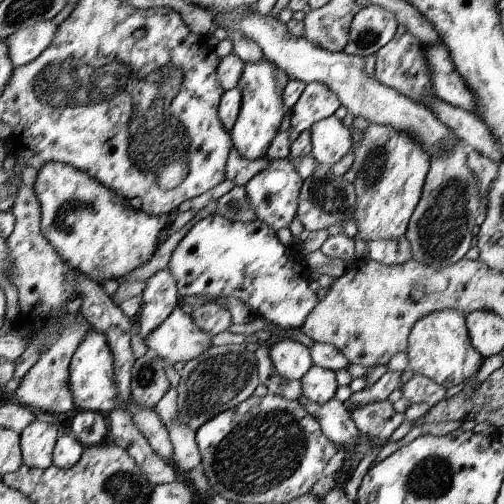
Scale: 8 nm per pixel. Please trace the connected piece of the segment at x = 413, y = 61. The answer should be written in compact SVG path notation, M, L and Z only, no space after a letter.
M405 31L400 38L396 36L377 52L374 78L417 103L420 103L420 100L426 96L432 96L430 70L426 62L427 56L424 56L423 46L421 40L413 37L410 32Z

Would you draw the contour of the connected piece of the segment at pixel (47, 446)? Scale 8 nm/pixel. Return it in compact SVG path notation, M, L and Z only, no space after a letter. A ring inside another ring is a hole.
M34 420L20 434L23 464L46 470L53 465L53 448L59 435L57 424Z

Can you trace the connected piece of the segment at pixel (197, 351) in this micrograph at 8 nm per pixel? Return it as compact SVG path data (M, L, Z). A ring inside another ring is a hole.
M180 305L146 336L144 344L170 364L185 363L208 352L213 337L198 328L193 316L184 312Z

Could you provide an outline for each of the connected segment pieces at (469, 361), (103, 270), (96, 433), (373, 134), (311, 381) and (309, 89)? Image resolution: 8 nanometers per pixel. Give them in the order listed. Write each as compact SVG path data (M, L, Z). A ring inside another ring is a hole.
M442 310L422 316L410 331L407 354L409 366L406 372L411 370L415 374L424 375L447 389L476 376L485 360L471 343L466 317L458 310Z
M48 162L37 172L34 192L41 208L39 227L44 238L54 247L61 259L70 264L70 268L85 274L90 280L102 284L106 280L120 281L148 260L158 250L158 237L166 224L171 222L167 215L152 216L138 208L135 203L116 194L87 172L82 172L68 164Z
M77 411L68 425L68 434L83 447L105 443L107 440L109 423L104 413Z
M376 123L370 124L363 130L362 142L353 148L354 162L351 166L356 169L357 178L354 184L356 195L356 208L354 220L358 232L354 240L374 242L374 240L400 240L406 236L410 217L422 196L422 188L430 166L430 156L422 148L420 142L416 142L407 132L398 132L392 126L382 126Z
M313 365L299 382L303 389L302 394L310 402L318 402L318 404L326 404L328 400L334 397L338 388L336 373L316 365Z
M320 82L307 83L298 102L291 108L288 137L293 143L300 132L308 131L312 124L332 116L341 105L338 96Z

